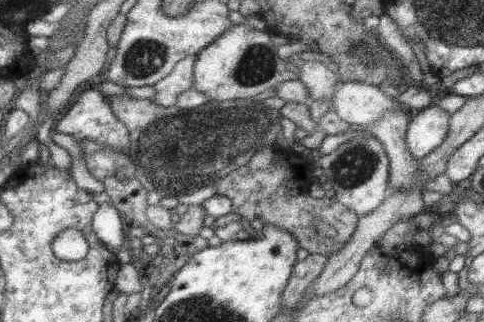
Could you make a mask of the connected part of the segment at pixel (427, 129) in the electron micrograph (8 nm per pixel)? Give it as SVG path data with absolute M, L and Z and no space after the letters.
M437 105L419 109L408 122L405 135L412 157L420 159L436 149L448 133L449 121L450 112Z

